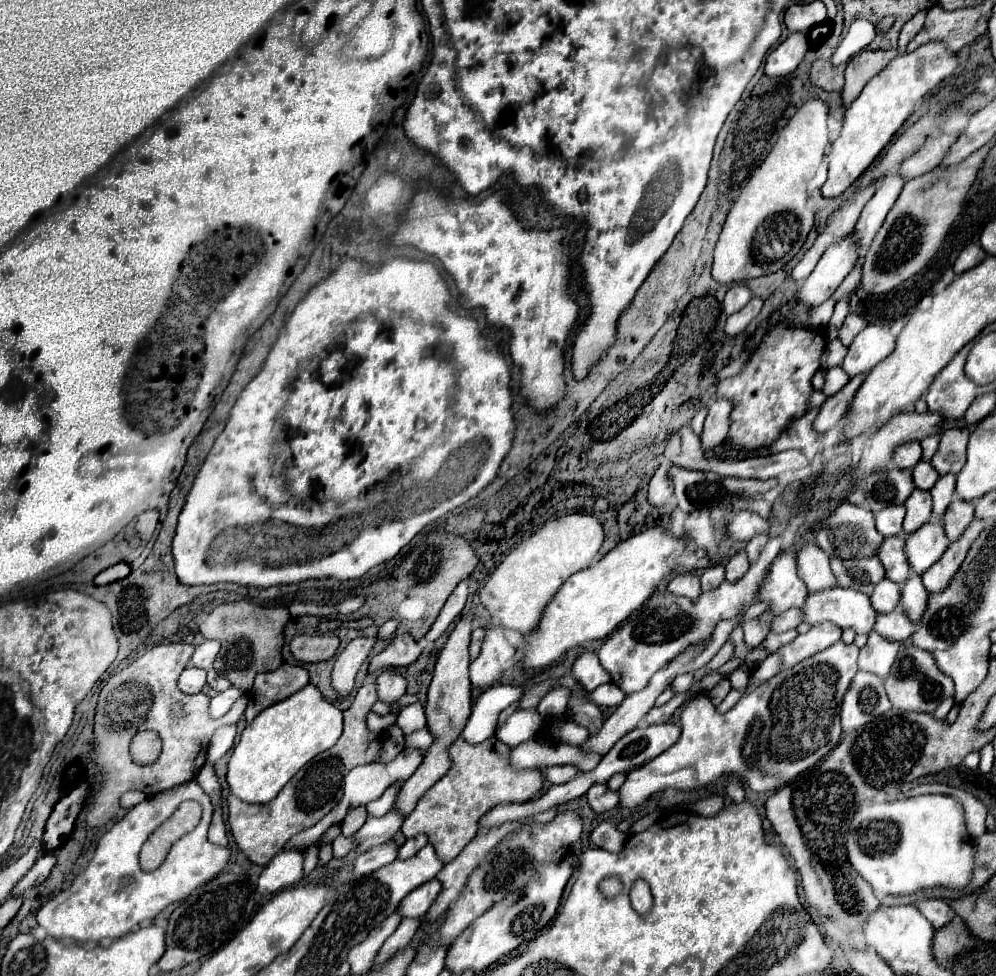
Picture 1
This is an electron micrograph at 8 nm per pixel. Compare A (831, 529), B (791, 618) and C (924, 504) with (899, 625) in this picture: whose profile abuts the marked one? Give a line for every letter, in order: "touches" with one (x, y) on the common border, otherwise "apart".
A: apart
B: apart
C: apart

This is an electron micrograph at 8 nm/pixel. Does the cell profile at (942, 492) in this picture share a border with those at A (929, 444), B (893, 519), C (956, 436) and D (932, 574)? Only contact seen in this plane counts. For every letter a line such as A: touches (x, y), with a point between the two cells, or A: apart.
A: apart
B: apart
C: touches (948, 473)
D: apart

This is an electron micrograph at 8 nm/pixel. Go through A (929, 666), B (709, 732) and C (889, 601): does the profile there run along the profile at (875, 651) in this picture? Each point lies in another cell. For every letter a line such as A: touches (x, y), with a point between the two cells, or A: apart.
A: touches (893, 662)
B: touches (857, 660)
C: apart

